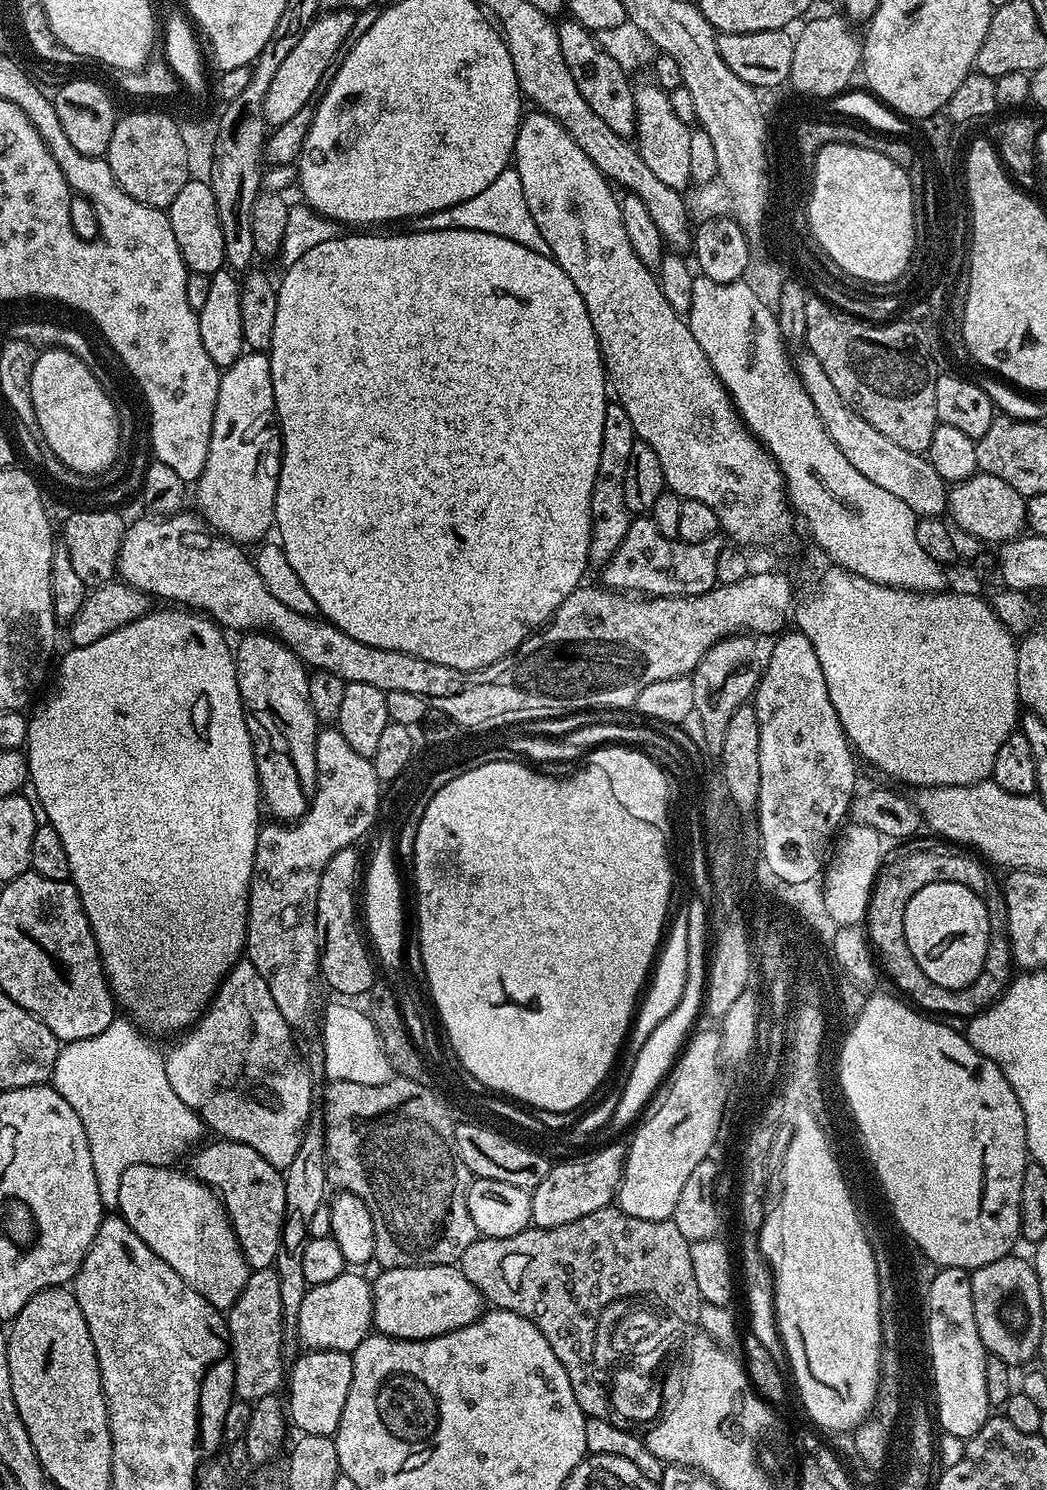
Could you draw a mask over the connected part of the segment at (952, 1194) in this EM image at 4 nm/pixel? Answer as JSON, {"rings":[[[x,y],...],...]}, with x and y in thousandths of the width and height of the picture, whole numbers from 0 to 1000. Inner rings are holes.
{"rings":[[[830,668],[826,677],[813,685],[814,691],[805,696],[803,705],[808,710],[808,730],[810,736],[818,743],[818,750],[825,754],[827,768],[833,770],[833,777],[840,781],[840,790],[848,795],[850,805],[856,808],[856,813],[871,830],[879,832],[884,844],[890,845],[898,851],[923,851],[931,852],[953,844],[964,842],[974,830],[974,802],[976,801],[977,786],[984,781],[982,767],[980,766],[980,750],[976,742],[957,718],[947,711],[937,709],[930,702],[926,702],[924,695],[898,688],[891,683],[880,681],[870,673],[852,668]]]}

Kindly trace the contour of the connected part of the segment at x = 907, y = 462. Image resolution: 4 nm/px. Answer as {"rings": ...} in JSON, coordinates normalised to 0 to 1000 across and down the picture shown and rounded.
{"rings":[[[771,235],[765,236],[764,240],[758,242],[758,250],[764,255],[764,258],[774,264],[774,270],[777,270],[777,275],[781,281],[785,281],[785,286],[789,286],[789,291],[804,302],[804,305],[819,318],[831,321],[842,329],[857,333],[861,337],[865,337],[869,342],[876,348],[880,346],[901,347],[905,342],[906,326],[892,315],[892,313],[886,309],[885,305],[865,302],[865,299],[858,299],[858,297],[850,297],[846,291],[835,289],[827,281],[823,281],[813,272],[800,264],[799,260],[793,257],[793,253],[789,248],[785,248],[785,243],[777,240],[777,238]]]}

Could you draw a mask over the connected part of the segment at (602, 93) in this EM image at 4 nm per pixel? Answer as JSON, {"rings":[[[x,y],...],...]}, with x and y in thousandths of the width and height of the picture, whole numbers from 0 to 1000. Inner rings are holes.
{"rings":[[[545,12],[540,13],[540,16],[536,15],[533,18],[533,27],[536,28],[537,38],[541,40],[542,46],[548,52],[553,62],[587,90],[597,93],[606,92],[606,56],[605,54],[600,54],[601,49],[573,32],[568,23],[561,19],[555,17],[551,13]]]}

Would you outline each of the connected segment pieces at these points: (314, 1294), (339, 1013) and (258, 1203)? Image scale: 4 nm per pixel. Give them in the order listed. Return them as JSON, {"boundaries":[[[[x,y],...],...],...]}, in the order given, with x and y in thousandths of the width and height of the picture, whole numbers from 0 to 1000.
{"boundaries":[[[[330,852],[315,860],[299,862],[293,865],[285,881],[285,895],[287,903],[294,906],[319,906],[335,908],[356,893],[355,888],[355,862],[352,857],[343,856],[343,853]]],[[[336,672],[321,673],[325,674],[317,674],[308,679],[309,722],[314,726],[342,726],[346,729],[368,728],[375,724],[376,720],[369,710],[369,705],[365,705],[361,691],[357,691],[357,686],[353,686],[351,679],[347,676],[339,677]]],[[[213,764],[203,766],[203,768],[196,767],[182,777],[182,789],[210,803],[238,852],[259,851],[264,848],[271,824],[273,799],[268,785],[258,783],[258,780],[254,780],[246,772],[239,772],[239,769]]]]}

